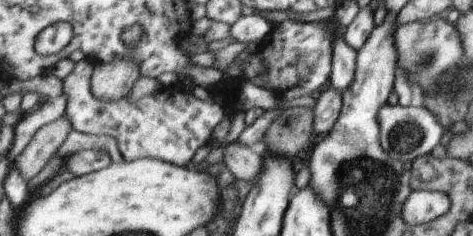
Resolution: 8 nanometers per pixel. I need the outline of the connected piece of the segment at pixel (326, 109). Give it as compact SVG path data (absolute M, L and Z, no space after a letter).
M332 85L325 88L325 92L321 92L321 96L317 96L314 106L315 120L313 130L315 134L329 134L333 124L337 122L337 118L341 114L342 96L341 91Z

